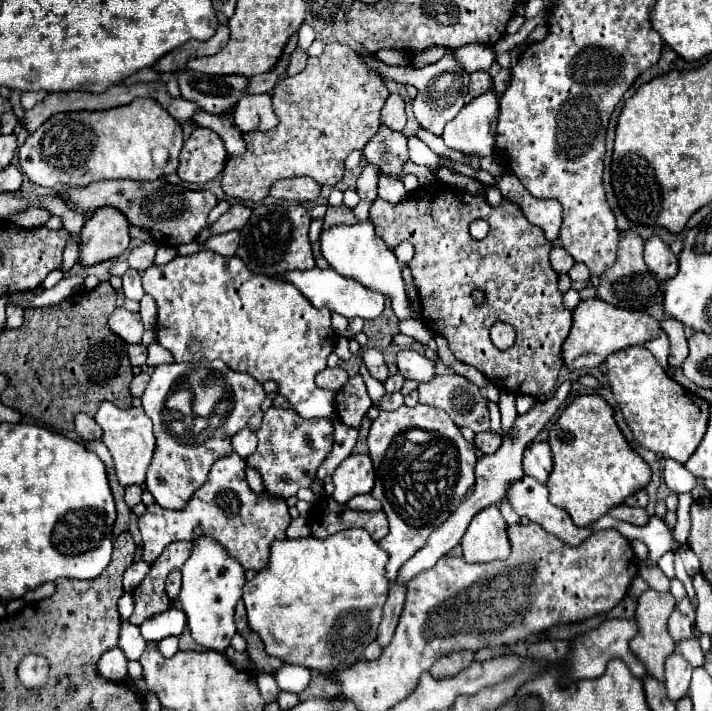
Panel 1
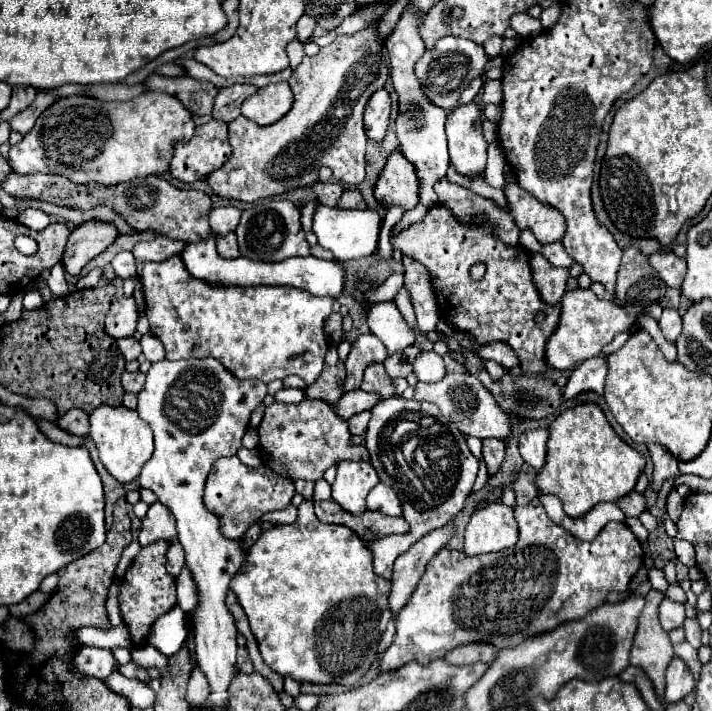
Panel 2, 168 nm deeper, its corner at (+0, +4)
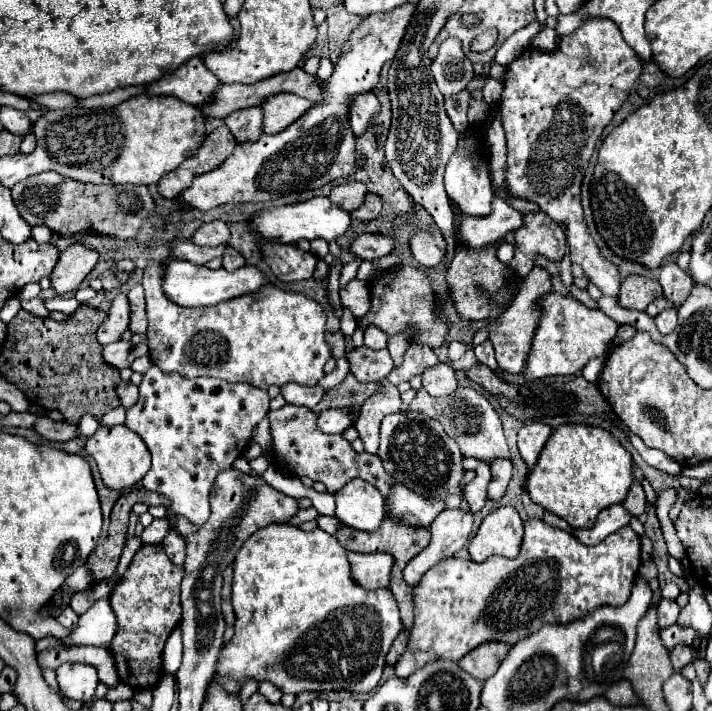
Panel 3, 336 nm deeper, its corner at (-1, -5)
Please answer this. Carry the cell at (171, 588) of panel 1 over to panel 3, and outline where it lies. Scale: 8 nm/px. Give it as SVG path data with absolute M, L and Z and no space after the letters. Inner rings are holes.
M170 530L170 534L162 540L162 546L164 546L166 554L170 556L170 560L176 566L182 566L184 564L184 558L186 558L186 542L184 542L184 538L178 532Z

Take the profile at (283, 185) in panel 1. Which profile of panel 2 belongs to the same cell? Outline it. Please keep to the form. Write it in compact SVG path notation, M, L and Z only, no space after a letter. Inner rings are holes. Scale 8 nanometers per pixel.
M315 183L313 189L315 189L315 193L317 193L319 203L329 205L329 207L337 205L337 199L339 199L341 193L345 191L345 187L343 187L341 183Z

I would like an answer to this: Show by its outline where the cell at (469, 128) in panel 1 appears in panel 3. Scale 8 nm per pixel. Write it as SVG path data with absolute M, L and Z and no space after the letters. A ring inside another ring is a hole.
M470 132L460 134L458 148L452 154L448 166L446 166L446 192L450 200L454 200L464 214L470 216L486 216L490 212L490 200L492 200L492 186L490 186L490 174L486 168L486 158L480 154L478 138Z

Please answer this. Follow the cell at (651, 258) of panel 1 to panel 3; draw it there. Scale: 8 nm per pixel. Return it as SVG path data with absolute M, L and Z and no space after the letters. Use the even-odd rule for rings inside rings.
M670 262L670 264L664 264L660 268L660 278L658 278L662 290L664 290L664 296L678 308L688 296L690 296L690 290L692 290L692 280L688 276L688 272L684 272L678 264Z

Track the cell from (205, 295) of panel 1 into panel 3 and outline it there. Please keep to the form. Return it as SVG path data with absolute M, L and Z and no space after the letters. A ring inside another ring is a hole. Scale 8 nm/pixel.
M152 260L144 268L142 286L146 290L146 312L148 312L148 348L150 360L166 374L180 374L184 378L220 378L226 382L246 382L260 390L278 384L298 382L302 386L316 386L324 376L324 364L332 358L328 344L324 342L326 308L298 292L286 292L274 284L268 284L262 292L252 292L250 296L238 296L238 300L224 300L222 304L206 308L184 308L174 304L162 290L164 264Z

